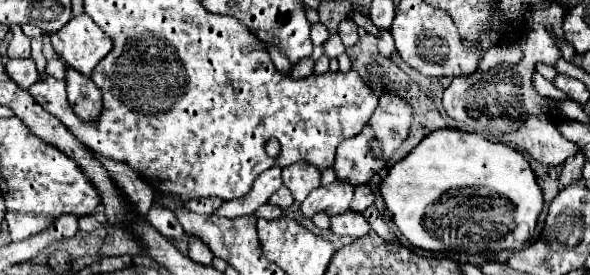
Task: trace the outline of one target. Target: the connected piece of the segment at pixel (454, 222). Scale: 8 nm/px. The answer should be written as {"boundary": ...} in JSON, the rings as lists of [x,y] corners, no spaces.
{"boundary":[[[440,128],[422,138],[422,142],[402,160],[388,168],[386,178],[378,184],[386,210],[410,244],[432,252],[496,252],[518,250],[532,242],[538,216],[542,212],[542,190],[528,160],[514,148],[490,142],[480,134],[452,128]]]}

